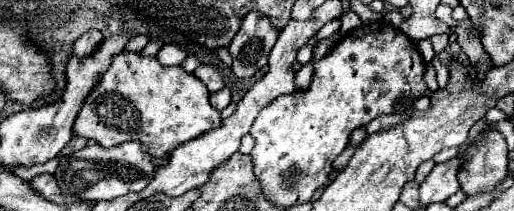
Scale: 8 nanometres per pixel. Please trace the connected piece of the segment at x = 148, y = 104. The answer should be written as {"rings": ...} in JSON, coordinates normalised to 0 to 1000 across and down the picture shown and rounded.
{"rings":[[[267,242],[220,261],[208,346],[169,450],[146,583],[150,649],[181,659],[196,697],[270,668],[298,744],[329,735],[344,687],[430,592],[426,526],[407,488],[407,431],[391,374],[352,318],[321,318],[305,270]]]}

